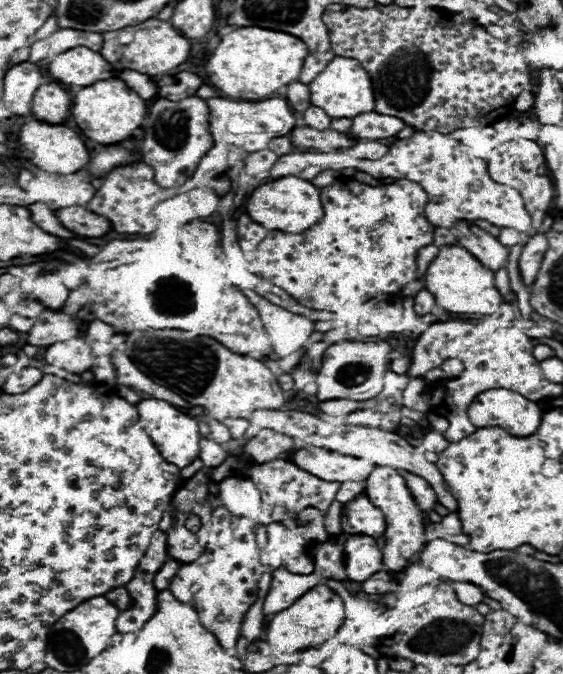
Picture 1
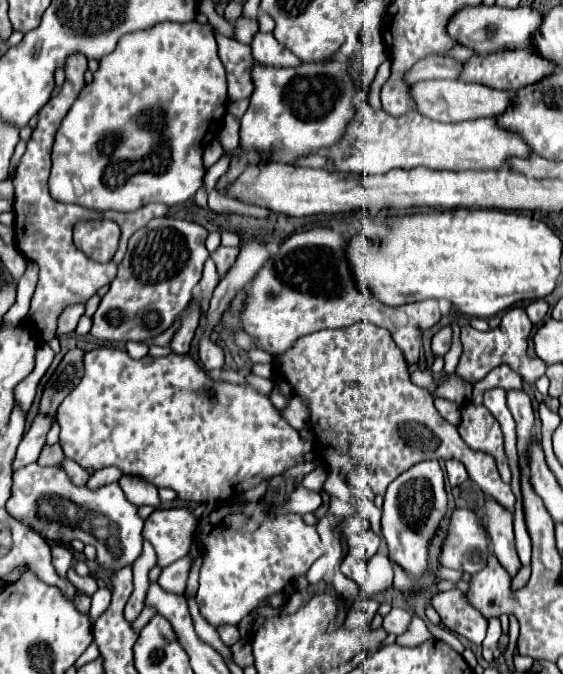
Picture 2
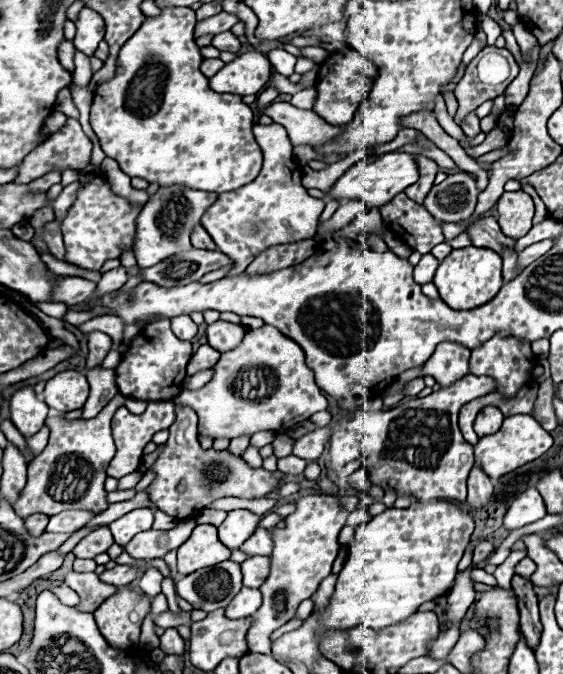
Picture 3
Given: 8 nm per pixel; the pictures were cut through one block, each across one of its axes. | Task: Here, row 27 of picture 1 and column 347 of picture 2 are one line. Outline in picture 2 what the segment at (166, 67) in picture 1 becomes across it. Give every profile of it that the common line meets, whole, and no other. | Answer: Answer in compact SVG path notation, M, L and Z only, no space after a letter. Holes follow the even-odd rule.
M360 102L358 114L348 126L346 136L330 150L336 172L354 174L386 174L392 168L416 168L428 166L432 170L500 170L510 158L528 160L532 148L522 134L502 128L494 118L480 118L476 122L440 124L424 118L420 112L392 118L384 110L372 110L368 102Z

